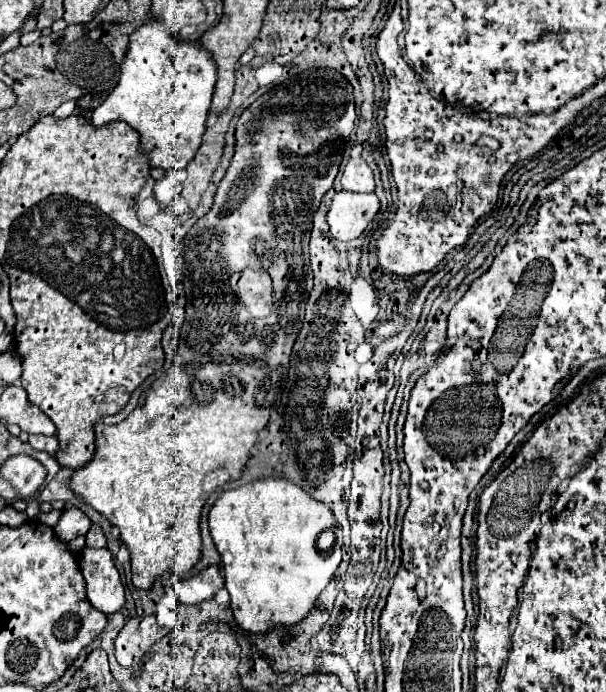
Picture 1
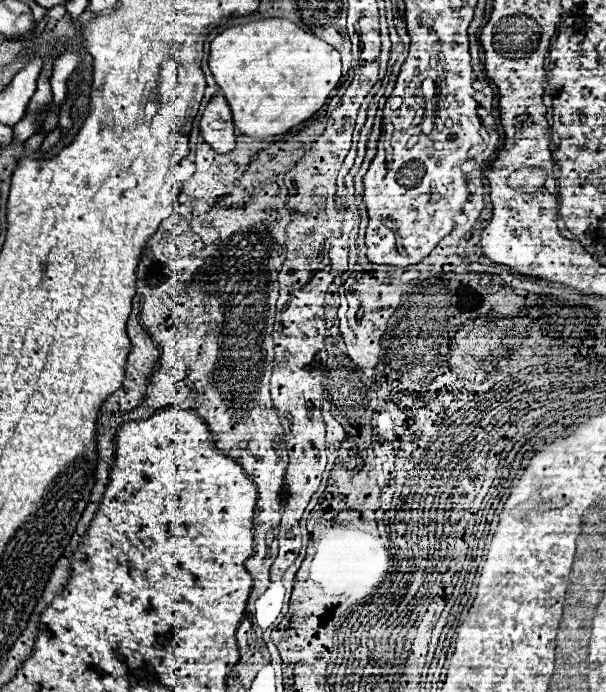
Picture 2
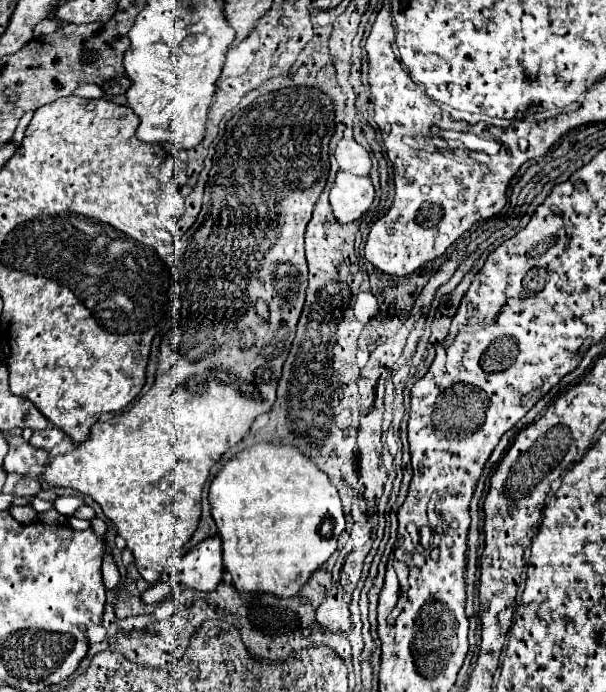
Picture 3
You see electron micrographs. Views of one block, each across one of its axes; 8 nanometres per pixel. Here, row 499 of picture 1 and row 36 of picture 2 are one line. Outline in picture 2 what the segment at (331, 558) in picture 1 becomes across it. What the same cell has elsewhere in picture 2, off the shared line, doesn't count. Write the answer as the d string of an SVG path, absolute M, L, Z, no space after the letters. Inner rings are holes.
M268 18L260 22L248 22L236 28L228 28L218 34L210 44L210 72L228 100L234 116L234 126L240 134L252 138L270 138L286 134L288 130L310 120L324 104L330 92L338 86L342 76L340 54L324 40L300 30L294 22Z

